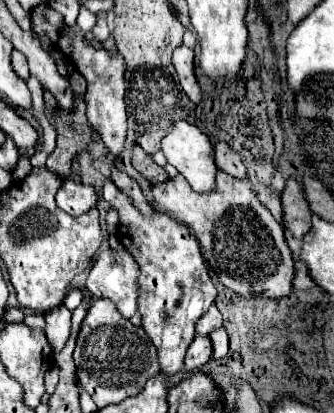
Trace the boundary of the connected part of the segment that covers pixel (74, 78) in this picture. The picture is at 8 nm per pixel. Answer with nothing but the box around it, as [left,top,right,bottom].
[69,71,87,96]

